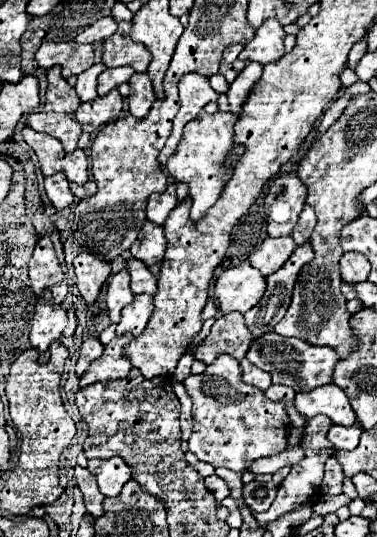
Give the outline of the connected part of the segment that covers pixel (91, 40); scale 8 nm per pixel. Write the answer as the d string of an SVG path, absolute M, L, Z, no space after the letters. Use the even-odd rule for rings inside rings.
M109 18L97 20L93 26L81 30L81 34L75 38L79 44L95 44L95 42L105 42L113 32L117 30L117 22Z

